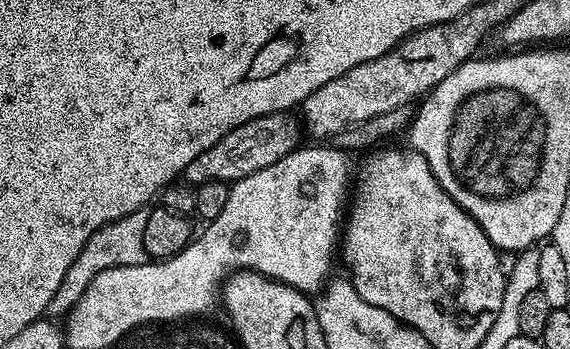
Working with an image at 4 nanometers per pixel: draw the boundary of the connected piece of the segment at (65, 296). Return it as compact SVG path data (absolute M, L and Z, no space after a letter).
M144 207L136 209L129 216L120 217L118 221L112 221L104 225L87 241L78 259L70 266L62 284L58 286L57 292L47 305L45 313L52 318L65 317L72 310L74 304L81 299L83 292L90 284L94 276L106 268L112 267L132 267L134 264L146 262L149 257L145 250L145 241L142 237L145 232L147 221L149 220L149 209Z

